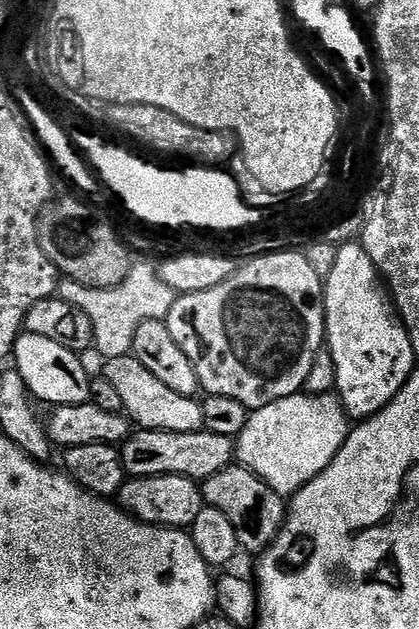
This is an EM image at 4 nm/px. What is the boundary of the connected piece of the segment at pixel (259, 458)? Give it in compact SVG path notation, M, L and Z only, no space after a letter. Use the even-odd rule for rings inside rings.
M299 393L251 411L248 425L237 437L236 455L241 466L259 475L276 494L293 497L305 483L328 469L351 430L352 420L337 394Z

